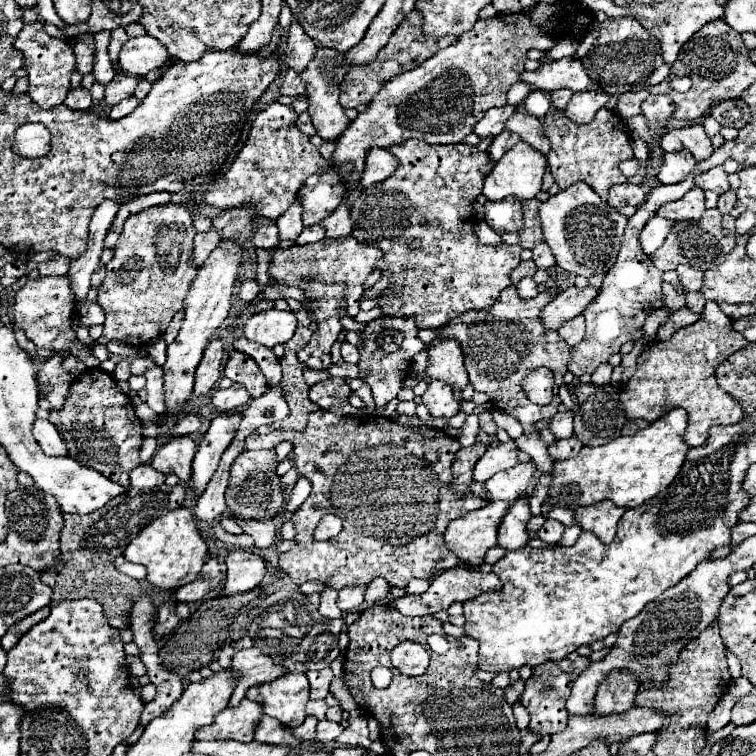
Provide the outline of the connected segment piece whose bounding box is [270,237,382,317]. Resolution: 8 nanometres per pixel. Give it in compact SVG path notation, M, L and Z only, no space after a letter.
M354 237L322 239L306 247L294 245L290 249L274 249L270 253L272 253L270 275L282 285L298 285L306 279L316 279L324 283L346 283L346 311L350 317L358 315L360 297L364 293L362 283L372 273L374 263L382 257L382 251L378 251L378 247L368 243L358 243L354 241Z

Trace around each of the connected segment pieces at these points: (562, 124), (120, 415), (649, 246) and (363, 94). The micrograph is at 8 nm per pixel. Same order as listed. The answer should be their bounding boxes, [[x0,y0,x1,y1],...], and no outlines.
[[544,109,632,199],[48,367,142,487],[640,217,676,255],[340,11,456,107]]

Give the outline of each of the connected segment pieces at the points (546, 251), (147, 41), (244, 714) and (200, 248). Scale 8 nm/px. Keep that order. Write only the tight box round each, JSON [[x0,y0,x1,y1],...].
[[532,243,556,269],[120,35,170,77],[196,699,262,743],[194,227,220,267]]

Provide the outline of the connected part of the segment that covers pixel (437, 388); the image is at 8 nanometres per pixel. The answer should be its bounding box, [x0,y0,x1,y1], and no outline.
[422,381,460,419]

